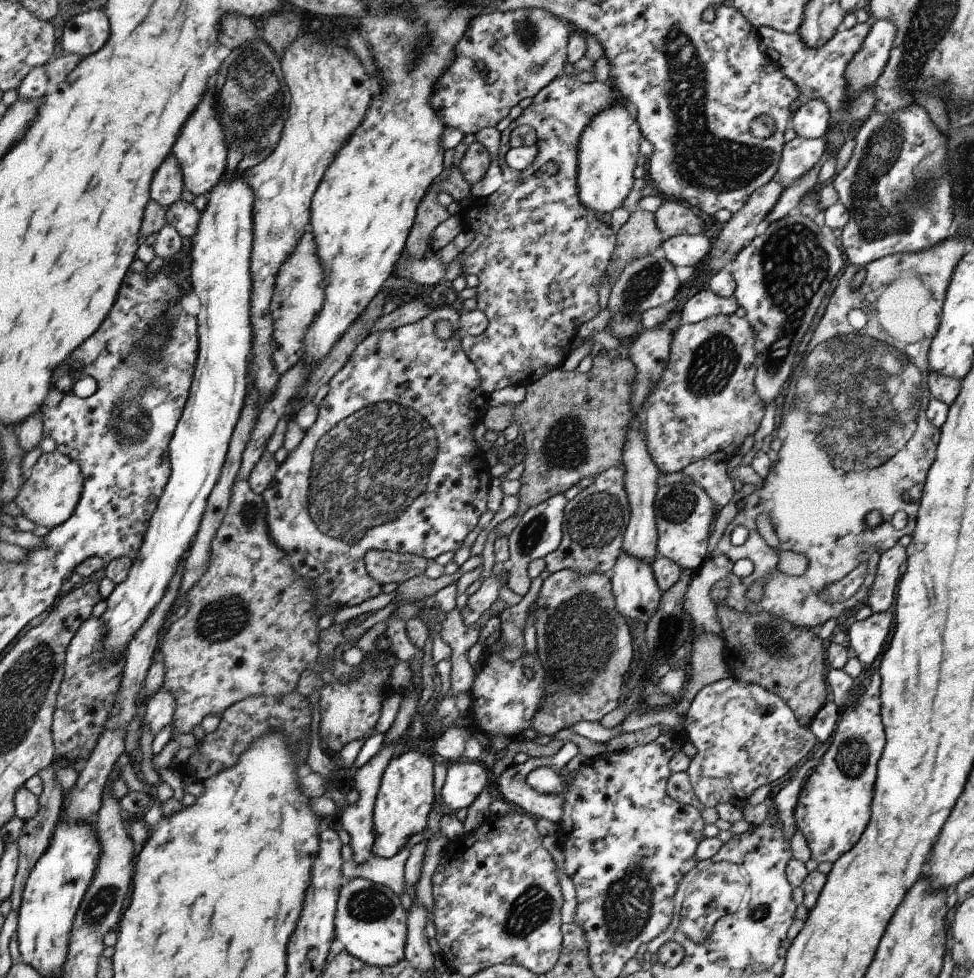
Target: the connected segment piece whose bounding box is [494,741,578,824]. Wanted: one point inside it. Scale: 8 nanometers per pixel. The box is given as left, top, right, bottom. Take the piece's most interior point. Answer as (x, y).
(512, 784)

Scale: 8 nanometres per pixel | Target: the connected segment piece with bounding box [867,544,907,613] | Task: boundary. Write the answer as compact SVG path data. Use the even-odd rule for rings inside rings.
M897 544L887 550L880 557L875 576L870 590L868 590L867 605L873 613L890 611L897 593L900 575L900 566L906 562L906 547Z

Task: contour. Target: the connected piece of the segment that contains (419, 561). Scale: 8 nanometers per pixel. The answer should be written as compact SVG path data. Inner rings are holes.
M390 550L368 551L363 560L369 574L382 586L390 582L400 585L414 576L425 574L427 569L424 557Z

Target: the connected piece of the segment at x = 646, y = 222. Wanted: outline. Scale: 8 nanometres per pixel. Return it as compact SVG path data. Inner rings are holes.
M640 209L630 214L626 223L616 235L614 254L601 280L606 280L610 286L616 284L626 264L634 258L648 256L661 248L658 241L658 227L654 222L654 213Z

